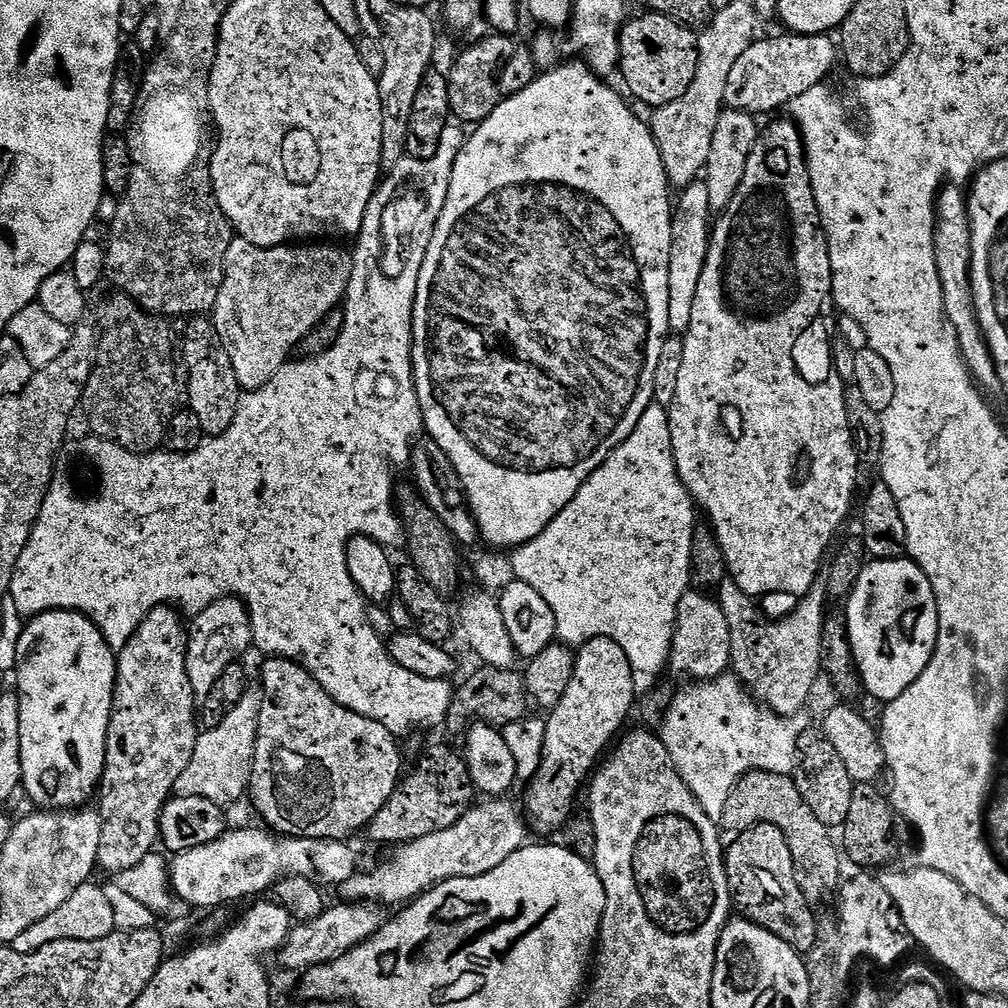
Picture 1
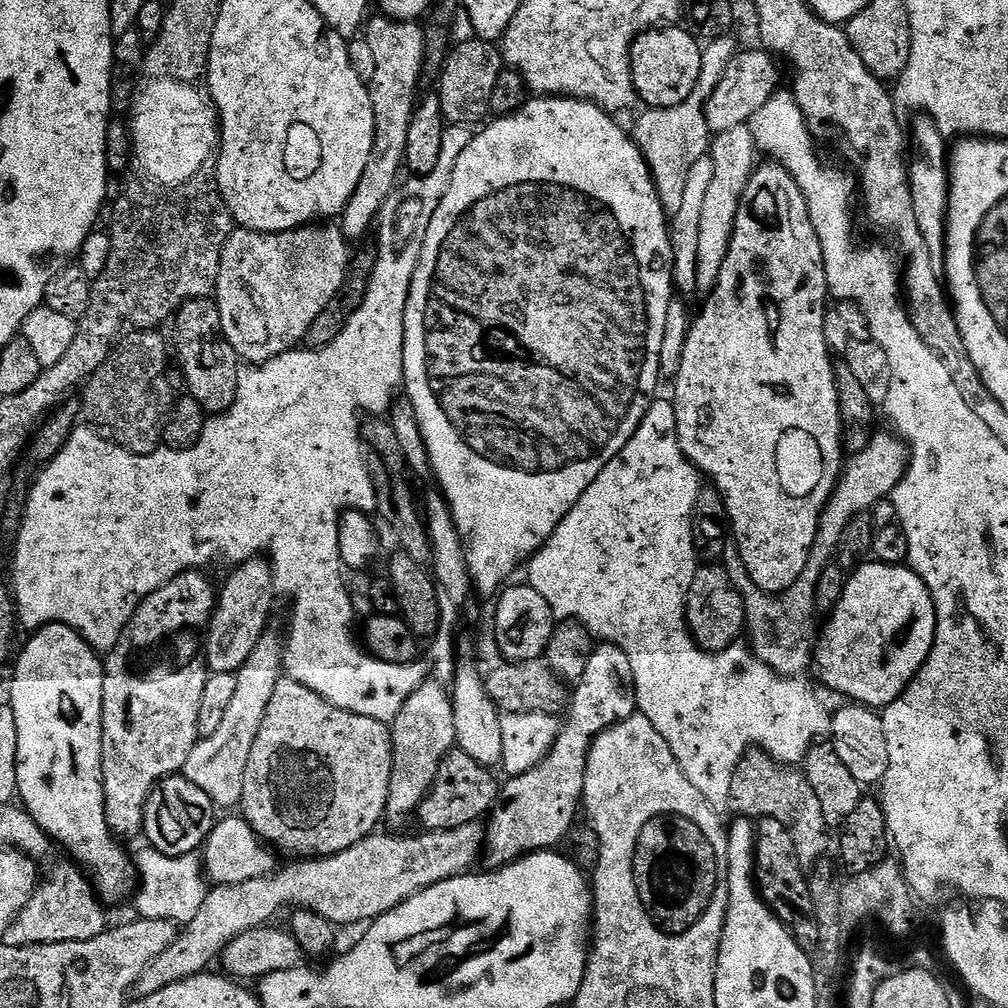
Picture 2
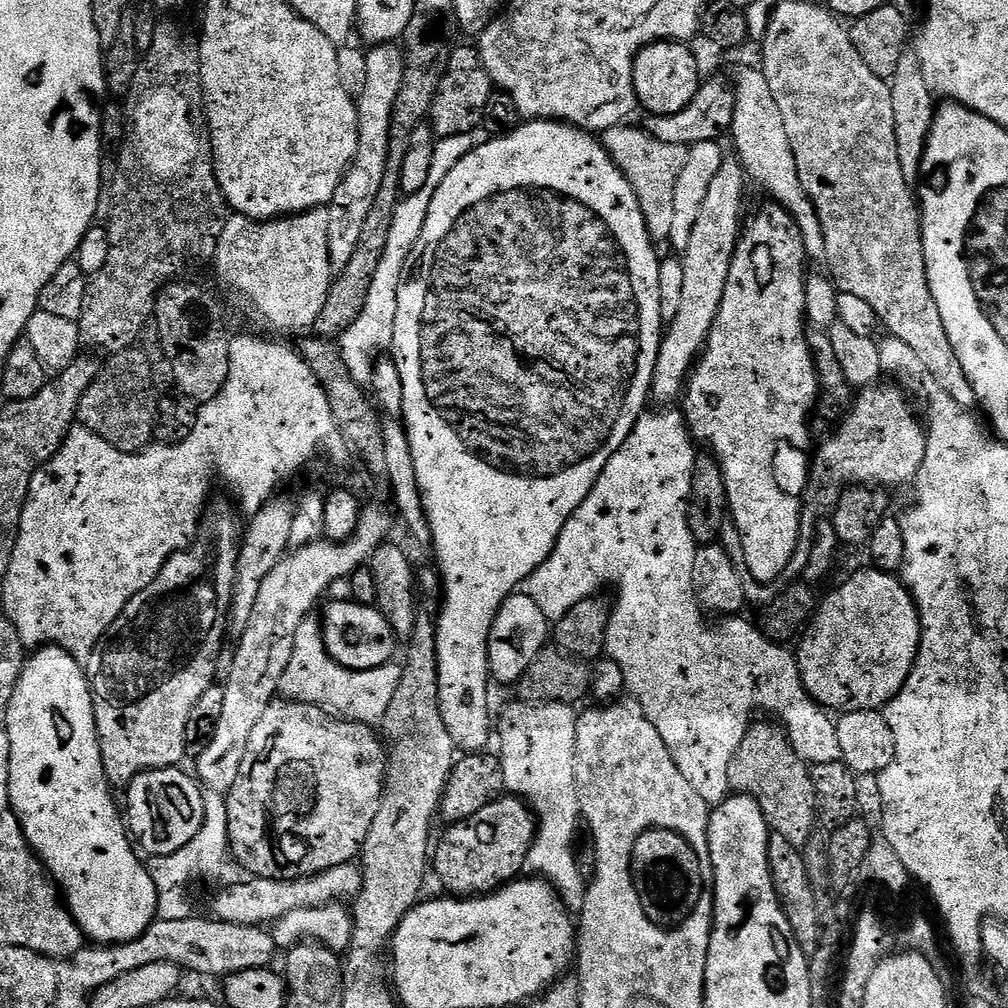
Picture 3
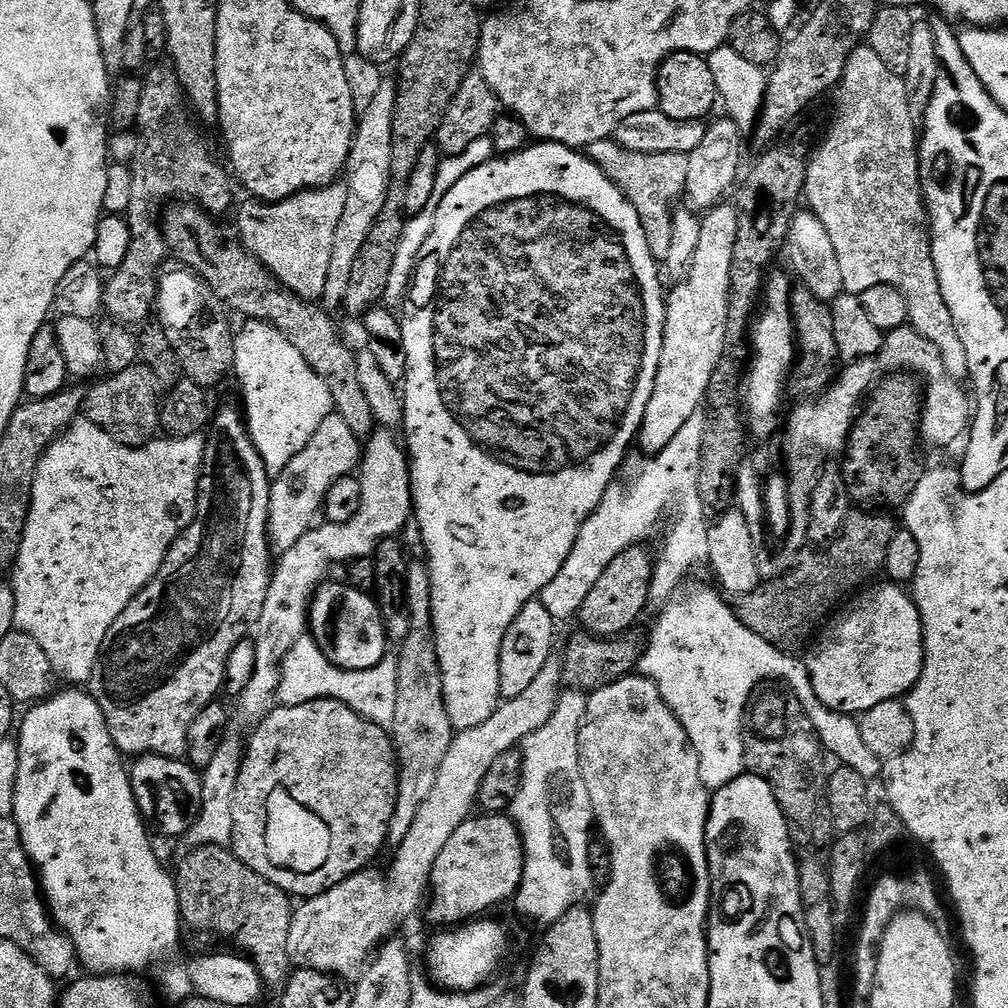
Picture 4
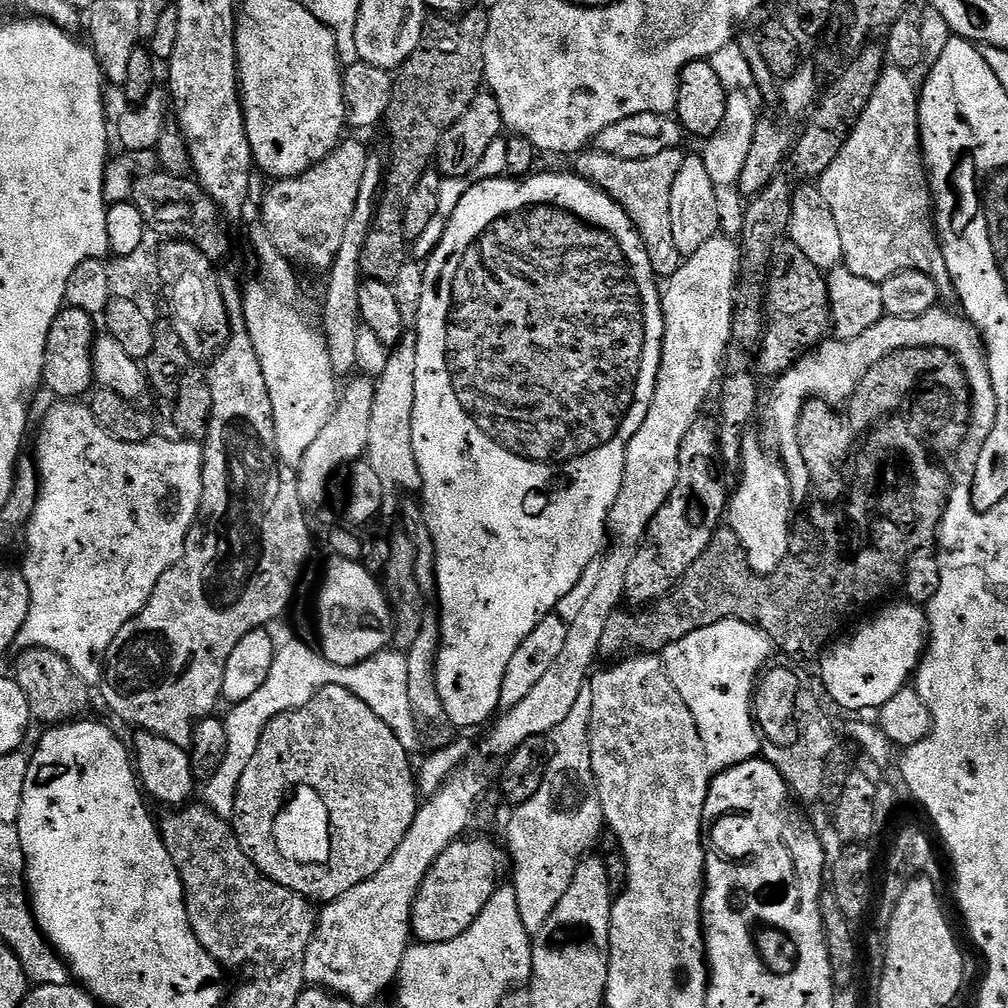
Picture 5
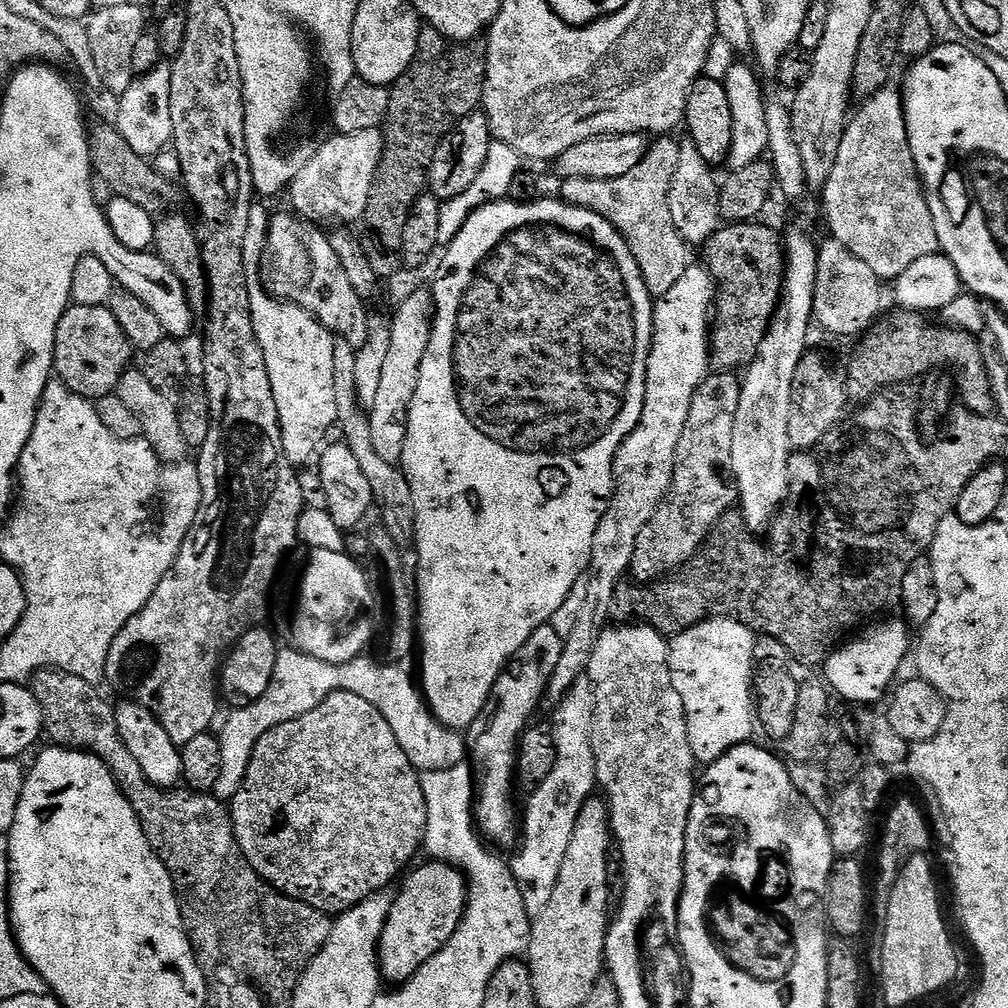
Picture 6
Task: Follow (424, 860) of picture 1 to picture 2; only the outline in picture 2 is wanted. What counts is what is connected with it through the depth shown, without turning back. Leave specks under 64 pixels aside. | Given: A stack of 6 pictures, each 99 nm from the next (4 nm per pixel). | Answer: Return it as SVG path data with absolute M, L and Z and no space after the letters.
M477 822L477 823L468 824L468 825L464 825L464 826L458 826L457 829L446 829L444 831L425 831L422 834L424 836L408 836L408 837L404 838L404 837L402 837L402 836L400 836L398 834L392 834L392 835L396 835L396 836L380 836L380 835L381 834L373 834L371 836L367 836L366 839L363 840L362 842L358 842L354 846L350 846L350 850L342 850L341 852L339 852L338 854L334 854L333 856L321 856L319 858L304 858L304 859L301 859L299 862L292 863L294 865L292 865L290 868L286 868L284 870L282 868L281 870L277 870L277 871L273 872L271 876L263 876L262 878L254 878L250 882L242 882L241 884L224 884L224 885L221 885L221 886L213 887L211 889L211 891L209 891L209 894L208 894L207 898L205 899L205 904L202 906L202 910L200 910L198 912L198 914L195 915L194 920L192 922L187 924L187 926L183 929L183 932L177 937L177 940L175 940L174 943L171 944L170 946L166 946L166 950L162 954L158 954L158 958L154 958L154 962L150 962L150 966L146 966L146 970L142 970L142 974L138 978L138 982L136 983L136 986L135 986L135 989L134 989L135 995L137 997L141 997L141 996L149 996L150 994L158 994L158 990L166 990L166 986L174 986L174 982L182 982L183 980L185 980L186 978L190 978L191 976L199 976L201 974L207 973L209 971L208 963L210 963L211 960L219 961L221 959L221 957L223 957L224 948L230 942L234 942L234 938L238 938L242 934L246 934L246 930L254 930L255 928L263 928L269 922L275 921L275 920L272 920L272 919L274 919L275 916L278 915L279 912L283 910L283 908L288 908L289 907L288 909L292 909L292 910L307 910L307 911L310 911L310 912L314 912L314 913L318 914L319 916L321 916L322 918L326 918L327 920L329 920L329 922L331 922L331 924L334 924L334 925L337 925L337 926L343 926L343 924L360 924L360 923L361 923L360 925L363 925L365 922L374 921L378 917L380 917L382 914L386 914L390 910L394 910L395 908L397 908L397 906L399 906L399 904L401 904L402 902L406 902L414 894L418 894L422 890L426 890L427 888L429 888L430 886L434 886L438 882L442 882L443 880L448 880L452 876L465 875L465 873L467 873L469 871L469 869L471 869L471 868L468 868L468 867L470 867L471 864L475 862L475 860L479 861L481 859L482 853L484 851L484 842L485 842L485 839L486 839L486 828L485 828L485 825L483 823Z

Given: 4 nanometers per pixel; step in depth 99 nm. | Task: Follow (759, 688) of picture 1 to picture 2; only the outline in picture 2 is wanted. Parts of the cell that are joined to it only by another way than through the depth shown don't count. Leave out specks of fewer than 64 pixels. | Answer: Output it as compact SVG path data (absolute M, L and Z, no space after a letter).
M877 431L866 450L855 453L845 463L840 481L836 483L836 491L828 499L828 505L820 515L820 529L812 543L806 570L802 570L800 577L779 594L759 590L743 593L746 632L747 635L752 635L750 647L756 657L766 662L766 666L770 666L779 676L800 678L805 675L807 668L809 671L813 667L814 645L818 640L815 588L819 578L828 564L837 559L846 526L850 526L852 520L871 513L881 500L889 499L909 466L908 445L891 431L888 432Z

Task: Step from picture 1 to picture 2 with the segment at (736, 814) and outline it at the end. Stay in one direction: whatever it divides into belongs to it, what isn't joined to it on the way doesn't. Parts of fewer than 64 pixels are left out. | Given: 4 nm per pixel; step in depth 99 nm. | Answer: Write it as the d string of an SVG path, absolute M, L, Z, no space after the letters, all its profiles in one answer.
M763 750L745 752L732 775L728 808L744 818L778 818L778 822L790 830L801 864L811 866L825 859L830 827L823 817L817 789L810 786L799 767L780 764Z

